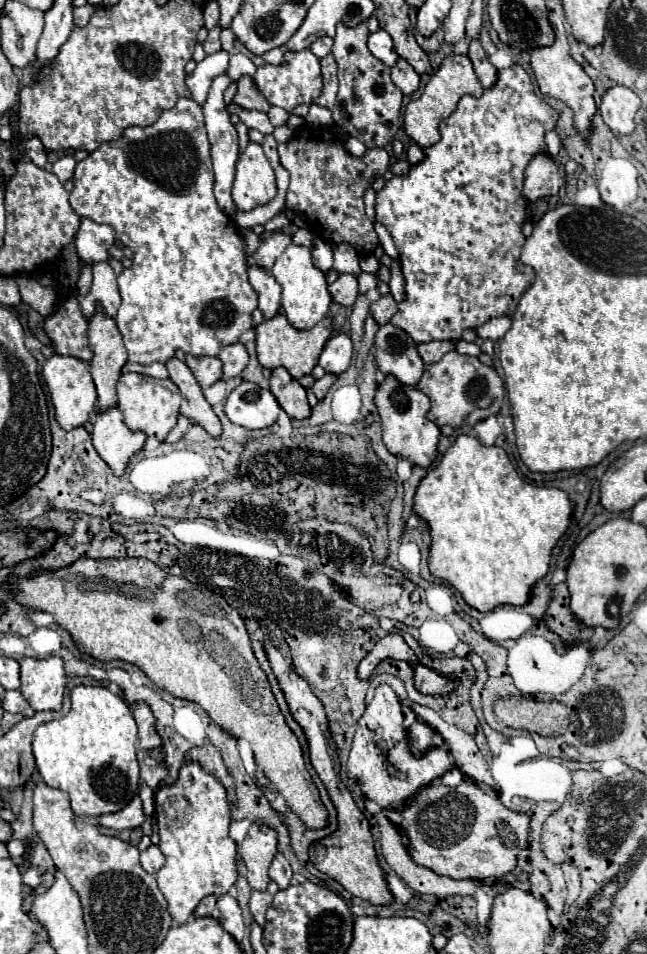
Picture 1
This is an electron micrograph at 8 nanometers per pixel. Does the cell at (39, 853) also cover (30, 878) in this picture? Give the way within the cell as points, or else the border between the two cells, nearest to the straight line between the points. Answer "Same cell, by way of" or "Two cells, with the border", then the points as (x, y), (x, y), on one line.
Two cells, with the border (31, 866), (38, 867), (39, 869), (43, 869), (43, 871), (45, 871), (45, 874), (41, 875), (42, 883), (36, 889), (33, 889)

